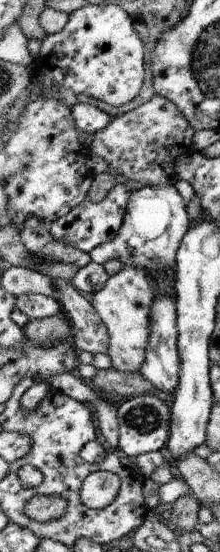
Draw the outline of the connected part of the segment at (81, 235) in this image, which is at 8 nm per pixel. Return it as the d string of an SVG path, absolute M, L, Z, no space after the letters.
M118 184L114 186L102 201L93 202L88 197L73 207L66 215L59 217L48 224L48 229L53 237L59 242L70 244L84 253L89 253L96 246L112 241L117 236L122 222L125 219L126 204L130 195L130 190L126 186Z

